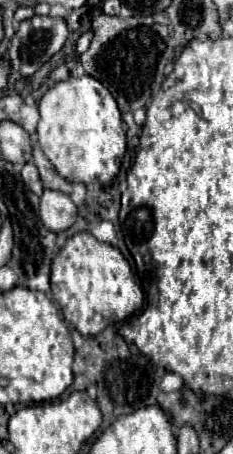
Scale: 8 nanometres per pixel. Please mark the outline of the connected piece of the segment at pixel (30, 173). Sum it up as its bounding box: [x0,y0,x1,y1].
[21,162,43,196]

